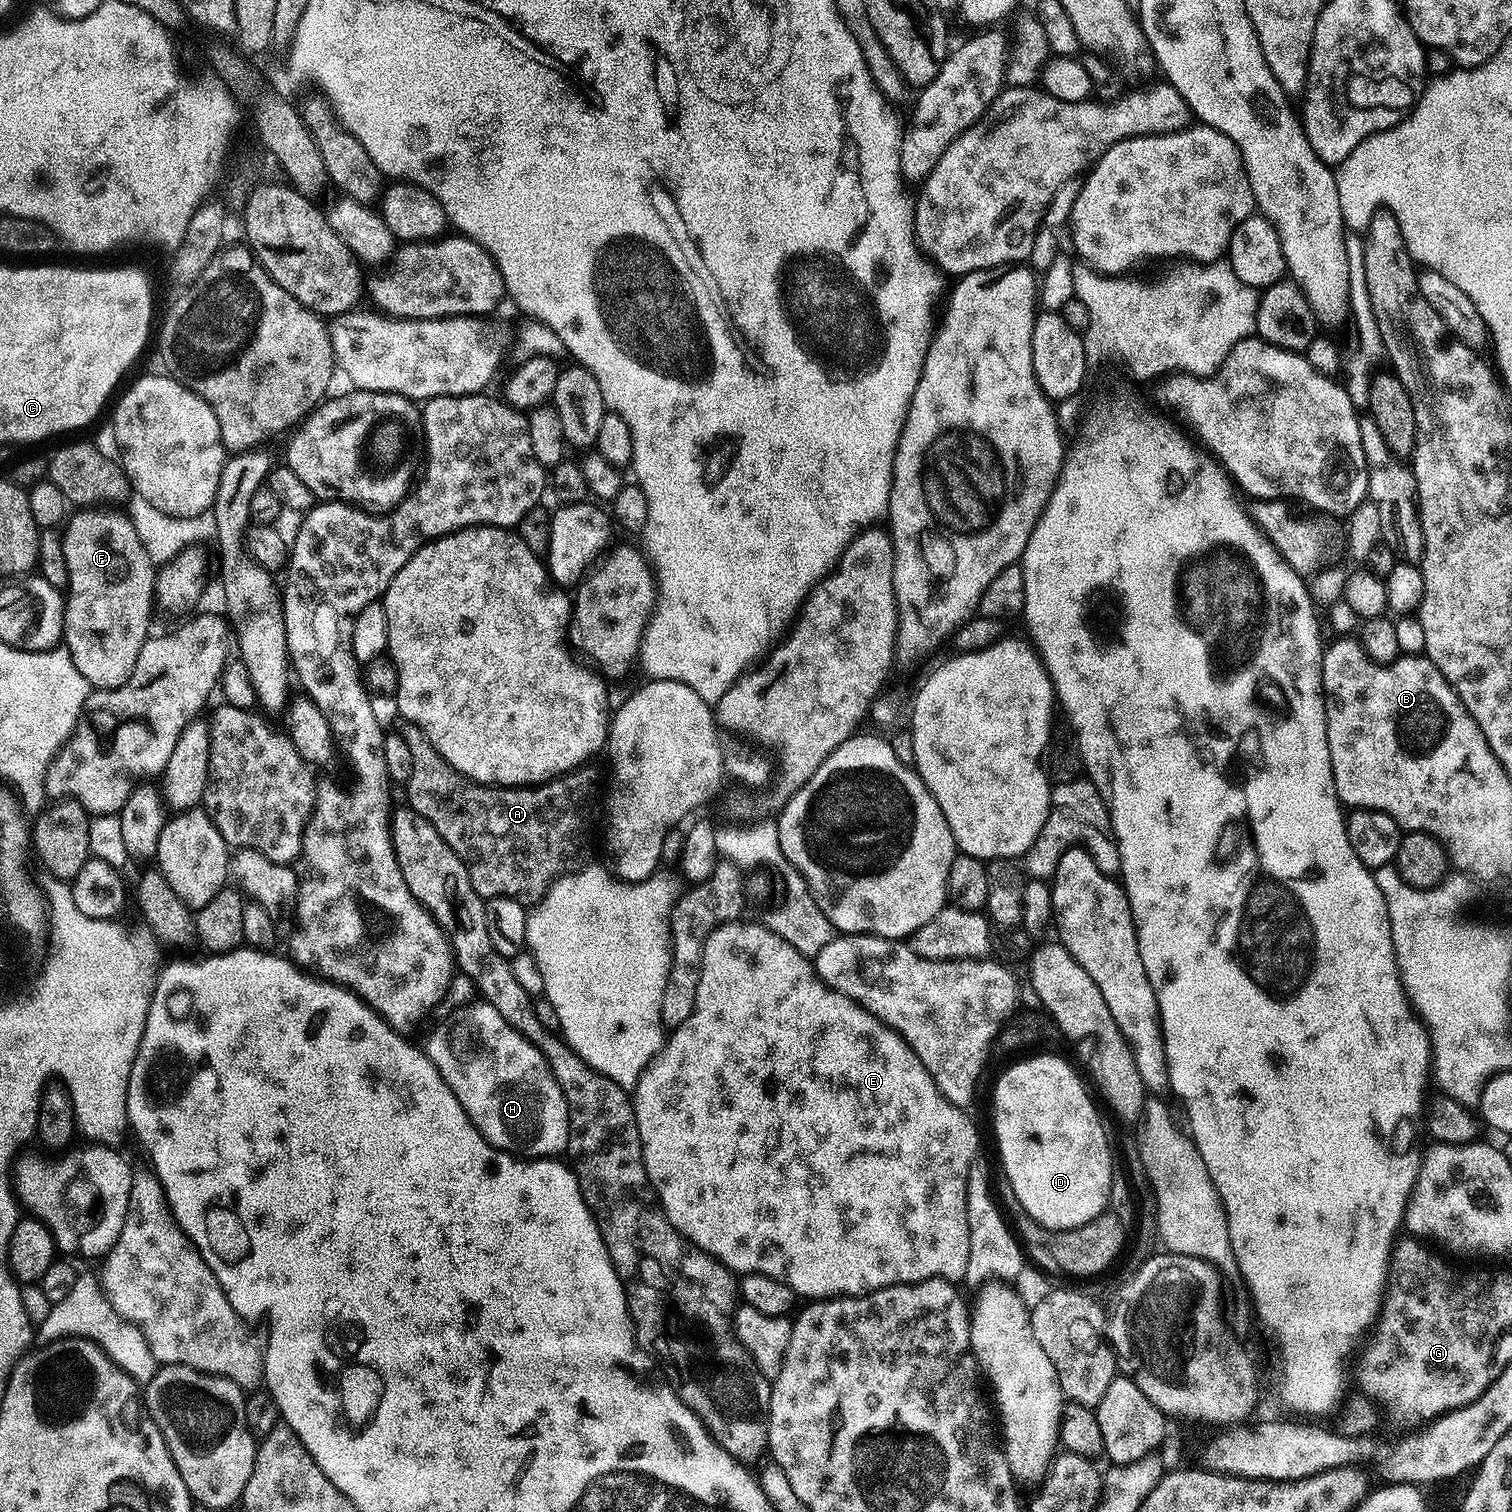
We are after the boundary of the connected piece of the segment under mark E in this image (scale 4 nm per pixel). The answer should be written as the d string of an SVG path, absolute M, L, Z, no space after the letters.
M747 919L730 920L720 924L704 940L704 953L700 959L700 977L698 978L698 998L694 998L694 1010L690 1010L690 1018L682 1022L682 1026L671 1029L667 1033L660 1053L644 1067L644 1073L634 1085L632 1109L638 1122L638 1134L642 1142L642 1158L646 1166L646 1174L650 1178L656 1198L664 1210L664 1216L682 1235L692 1244L697 1244L706 1254L710 1254L720 1263L732 1269L736 1274L757 1272L766 1274L770 1278L778 1278L786 1282L796 1291L797 1297L807 1298L809 1301L826 1300L838 1296L865 1296L868 1292L889 1288L895 1284L917 1284L923 1280L951 1280L963 1281L966 1274L966 1262L970 1262L970 1226L968 1225L968 1211L966 1210L966 1186L968 1185L968 1171L973 1160L977 1159L980 1148L980 1136L976 1133L976 1124L968 1120L969 1113L962 1108L955 1108L938 1090L934 1078L922 1066L918 1054L914 1054L912 1047L901 1038L890 1026L886 1026L874 1014L867 1012L861 1004L856 1004L846 994L834 990L821 980L816 974L813 961L803 956L786 938L778 938L774 930L770 930L767 923L747 924Z

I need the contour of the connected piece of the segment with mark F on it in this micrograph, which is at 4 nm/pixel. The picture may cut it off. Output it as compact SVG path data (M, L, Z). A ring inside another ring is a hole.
M96 510L77 511L77 516L75 513L67 521L62 532L64 553L68 559L69 583L64 602L62 644L67 648L74 666L78 666L82 678L86 678L89 686L96 690L107 690L122 686L128 681L130 674L134 674L138 650L142 650L142 646L148 641L148 623L152 620L152 608L154 612L157 569L138 540L127 515L119 516L116 512L110 512L114 510L94 511Z

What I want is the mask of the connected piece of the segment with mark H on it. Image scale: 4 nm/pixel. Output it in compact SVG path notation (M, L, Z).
M477 1002L477 1004L468 1004L465 1008L460 1008L457 1012L450 1013L449 1016L429 1034L426 1051L430 1062L434 1062L438 1074L442 1074L446 1086L450 1086L450 1090L454 1090L454 1098L458 1098L458 1102L462 1102L462 1110L466 1110L470 1122L474 1122L474 1126L479 1130L480 1135L483 1136L485 1140L489 1140L495 1148L500 1148L503 1152L511 1152L521 1158L556 1158L567 1149L568 1103L562 1094L562 1090L558 1086L558 1082L554 1078L554 1074L550 1070L550 1066L546 1062L546 1058L527 1038L522 1034L518 1034L518 1030L514 1030L514 1026L510 1026L510 1022L506 1022L506 1018L502 1018L502 1014L498 1014L498 1010L494 1010L494 1006Z

